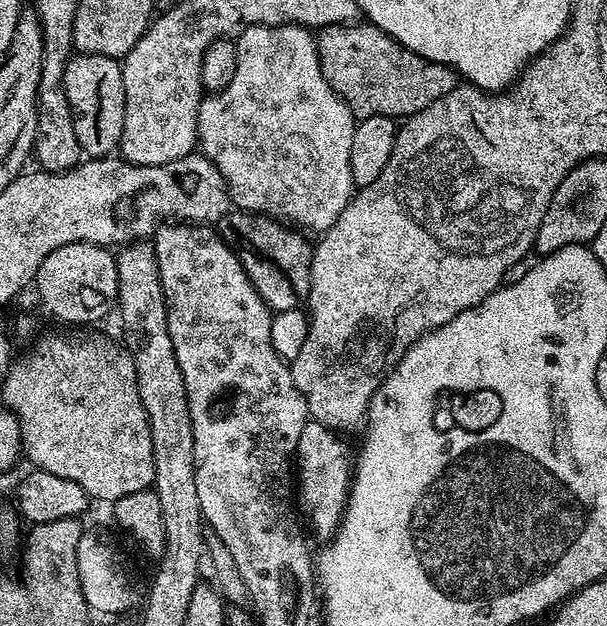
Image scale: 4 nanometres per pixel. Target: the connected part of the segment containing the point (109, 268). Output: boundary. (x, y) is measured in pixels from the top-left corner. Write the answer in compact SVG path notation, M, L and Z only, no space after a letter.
M69 243L65 247L57 247L53 255L45 255L39 273L34 279L39 285L39 297L43 305L59 321L68 321L71 327L91 327L94 321L99 321L107 312L116 308L119 299L119 284L117 283L117 265L115 253L110 248L89 243Z

